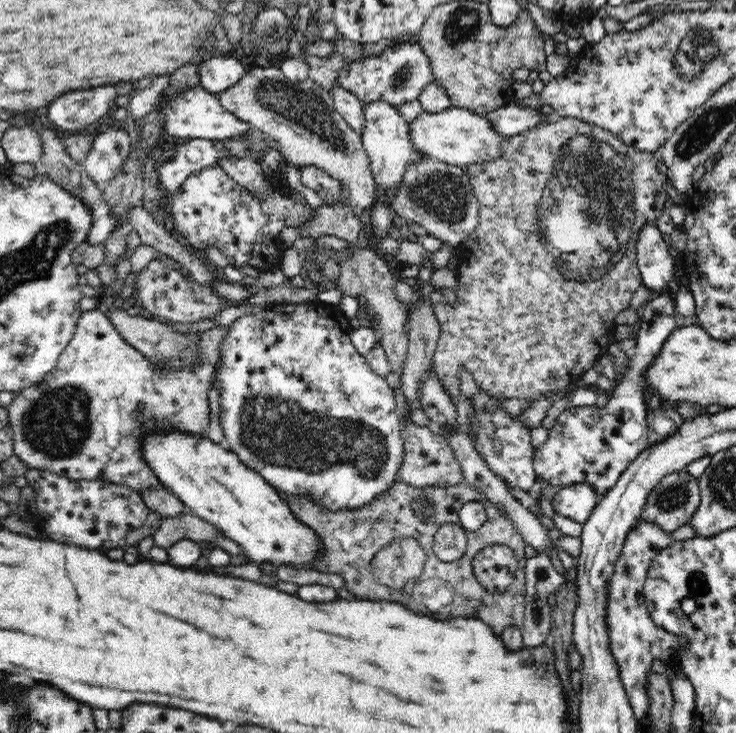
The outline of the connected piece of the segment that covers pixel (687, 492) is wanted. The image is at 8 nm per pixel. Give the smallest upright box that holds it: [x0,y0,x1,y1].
[641,469,701,533]

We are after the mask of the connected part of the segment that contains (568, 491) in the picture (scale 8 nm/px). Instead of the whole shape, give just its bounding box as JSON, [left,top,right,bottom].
[551,482,599,524]

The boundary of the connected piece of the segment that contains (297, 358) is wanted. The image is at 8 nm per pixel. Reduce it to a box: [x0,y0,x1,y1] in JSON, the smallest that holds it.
[213,300,404,512]

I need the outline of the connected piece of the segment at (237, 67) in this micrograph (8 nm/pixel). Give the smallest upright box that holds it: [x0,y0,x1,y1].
[199,54,246,95]

